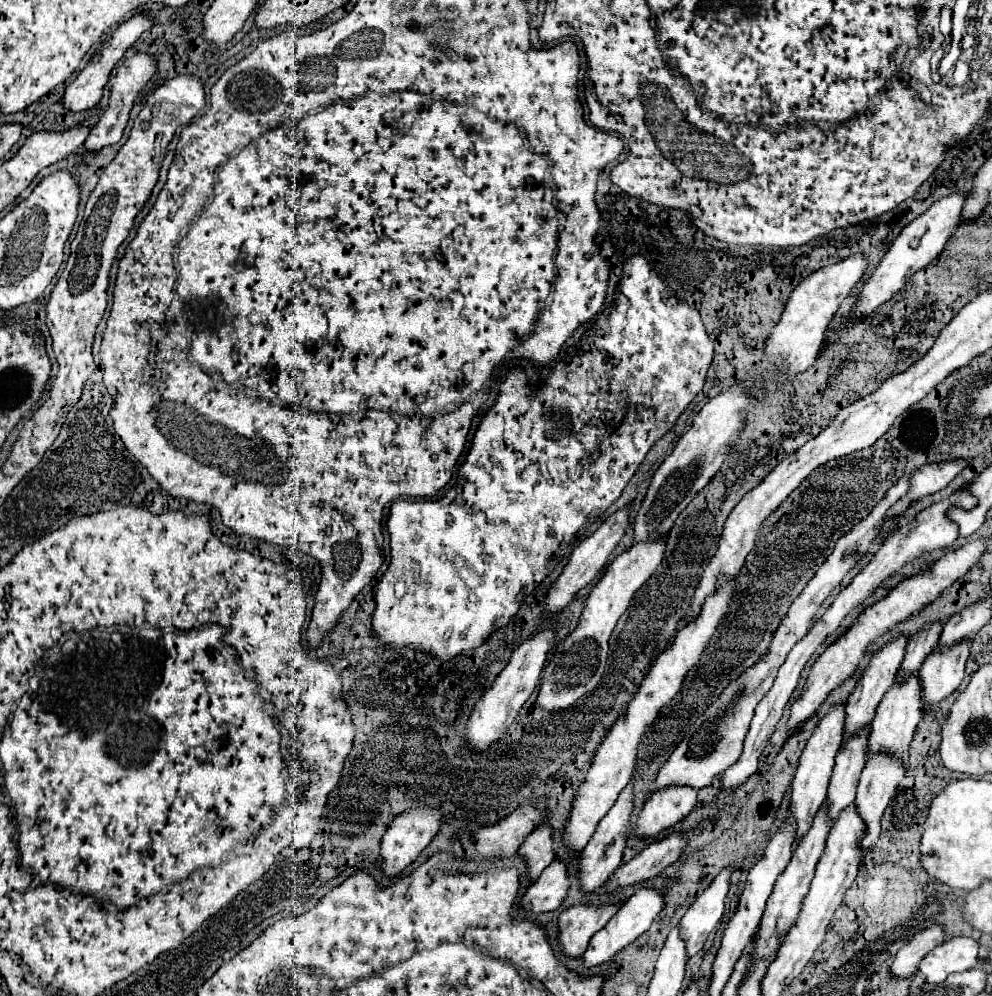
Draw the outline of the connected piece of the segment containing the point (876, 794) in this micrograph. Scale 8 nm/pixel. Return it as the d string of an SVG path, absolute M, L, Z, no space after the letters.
M876 752L874 756L870 756L870 760L866 762L862 776L860 776L860 784L858 784L858 794L856 794L856 808L860 812L860 816L866 822L866 836L862 838L862 850L864 856L868 854L868 848L878 840L880 834L880 818L898 786L898 782L902 780L906 768L902 764L902 760L894 760L894 756L886 756L886 752Z

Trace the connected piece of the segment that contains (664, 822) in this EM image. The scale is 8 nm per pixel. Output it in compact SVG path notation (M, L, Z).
M670 786L662 792L654 792L636 822L636 836L638 838L656 838L662 830L672 828L680 822L698 802L698 792L692 788L678 788Z

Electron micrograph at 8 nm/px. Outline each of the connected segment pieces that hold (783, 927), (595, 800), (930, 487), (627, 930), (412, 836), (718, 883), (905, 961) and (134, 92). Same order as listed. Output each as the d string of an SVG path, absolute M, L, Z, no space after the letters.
M824 802L822 808L816 812L808 834L798 840L790 864L784 868L784 872L778 876L778 880L776 880L776 884L774 884L774 890L772 890L772 894L770 894L766 912L764 912L764 916L762 916L760 928L758 928L756 952L754 952L754 962L752 962L752 964L756 964L756 962L758 962L760 958L764 958L764 956L770 956L770 954L778 952L778 948L780 948L780 936L784 936L784 934L794 926L794 922L796 922L796 918L798 918L798 914L800 914L800 908L802 908L802 900L804 900L804 896L806 896L806 892L808 892L810 880L814 878L814 870L816 870L818 858L820 858L822 852L824 852L824 844L826 844L828 832L830 832L830 818L826 816L826 802Z
M736 578L730 584L726 584L722 580L718 590L704 602L698 620L690 622L684 630L678 632L678 638L674 640L672 648L668 648L666 652L662 652L658 656L652 672L644 678L644 682L638 690L638 696L628 706L626 716L614 724L614 728L610 730L610 736L606 736L606 740L600 744L586 780L582 782L582 786L578 786L578 792L574 796L574 804L572 804L572 810L570 810L570 818L568 818L564 834L562 834L562 842L570 852L582 852L584 850L584 844L588 844L590 836L594 834L594 830L598 826L598 822L606 816L606 812L614 806L618 794L630 782L630 776L634 774L634 764L636 764L636 748L638 748L640 738L646 732L646 726L658 716L658 710L662 706L666 706L676 696L676 692L682 686L686 672L700 660L708 640L716 632L718 622L722 620L722 614L728 608L728 602L734 594L734 584L736 584Z
M956 458L956 460L946 460L946 462L936 462L936 464L926 464L920 470L916 470L912 474L912 482L910 482L910 492L904 496L904 500L896 502L890 510L888 510L888 518L902 514L910 502L936 494L942 488L946 488L966 466L970 464L970 460L964 458Z
M640 888L626 904L622 904L622 908L610 918L610 922L592 936L588 950L582 954L582 962L586 968L592 966L600 966L604 962L610 962L620 950L624 950L628 944L632 944L640 934L644 934L652 920L658 916L658 912L664 906L664 896L658 890L650 890L650 888Z
M418 808L414 812L406 812L400 814L392 820L392 824L388 826L386 834L382 836L382 846L380 846L380 870L384 876L394 878L398 876L408 864L412 864L420 852L432 842L432 838L438 834L440 826L442 826L442 816L438 810L432 808Z
M732 868L720 872L720 876L698 896L698 900L688 908L688 912L680 920L680 928L684 932L682 940L686 942L686 954L694 956L702 950L708 934L718 926L724 912L724 898L728 894L728 878Z
M930 926L922 932L918 932L896 956L892 964L892 974L896 978L912 978L918 970L918 962L936 946L944 942L944 928L942 926Z
M134 54L130 60L126 60L118 70L116 70L116 78L112 82L112 88L110 88L110 102L108 102L108 108L104 110L104 114L100 116L100 120L96 122L96 126L90 130L86 142L84 142L84 148L90 150L90 152L98 152L100 148L106 148L110 144L116 144L120 138L122 138L122 132L126 128L126 122L128 122L128 114L132 110L132 104L140 92L140 88L152 78L152 74L156 72L156 60L148 54Z

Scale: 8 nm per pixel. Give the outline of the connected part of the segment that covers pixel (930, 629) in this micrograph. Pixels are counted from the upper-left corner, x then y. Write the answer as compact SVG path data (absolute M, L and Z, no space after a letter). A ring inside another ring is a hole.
M942 622L938 624L926 624L926 628L920 628L906 646L906 656L902 660L904 672L918 672L924 658L932 652L932 648L938 644L938 636L942 632Z

